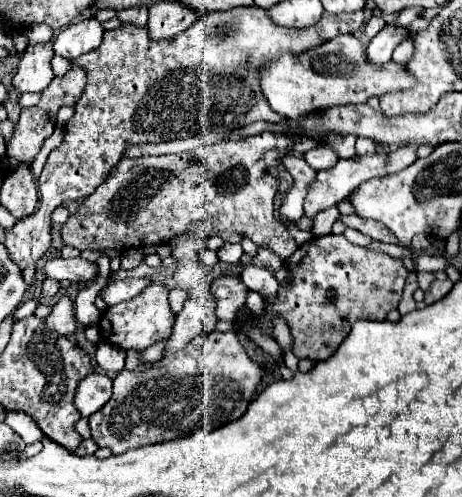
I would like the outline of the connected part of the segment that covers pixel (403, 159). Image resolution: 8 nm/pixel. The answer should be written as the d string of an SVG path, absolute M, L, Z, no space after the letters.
M406 143L406 145L400 145L398 149L390 151L390 173L398 173L402 171L404 167L412 165L416 161L416 151L418 151L420 145L416 143Z

